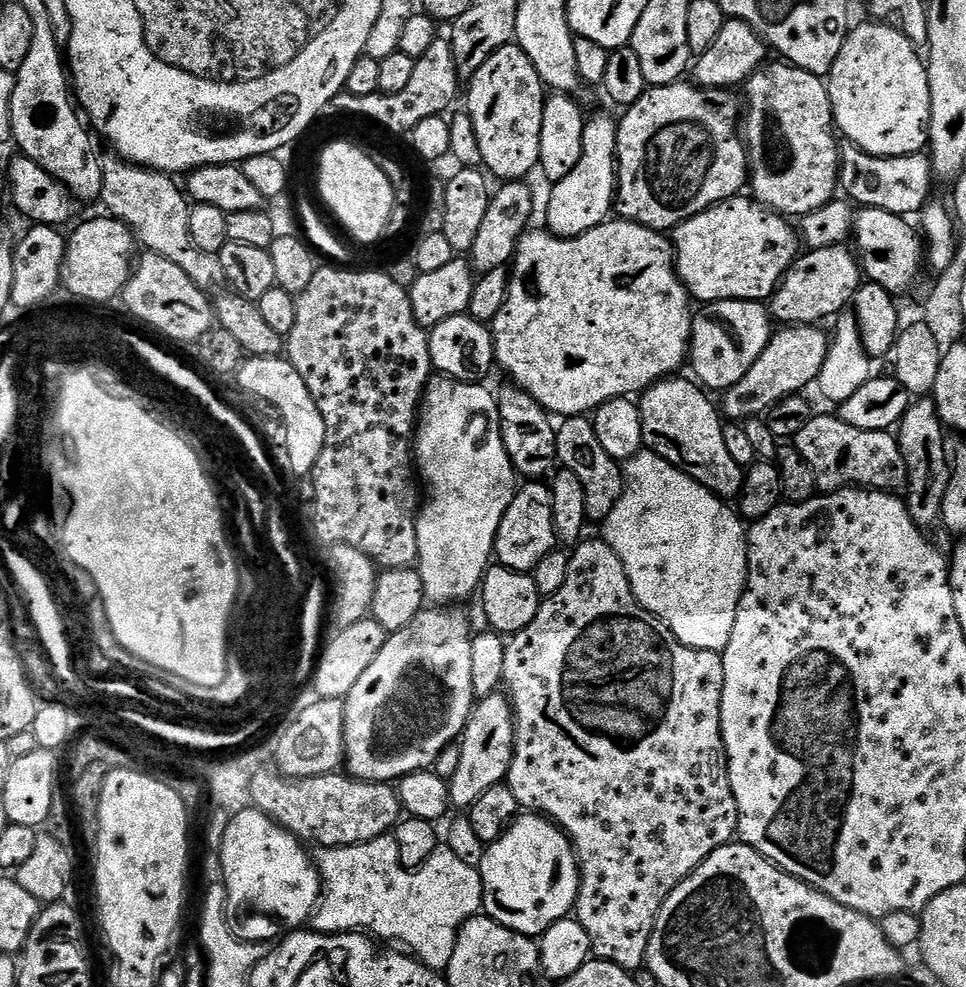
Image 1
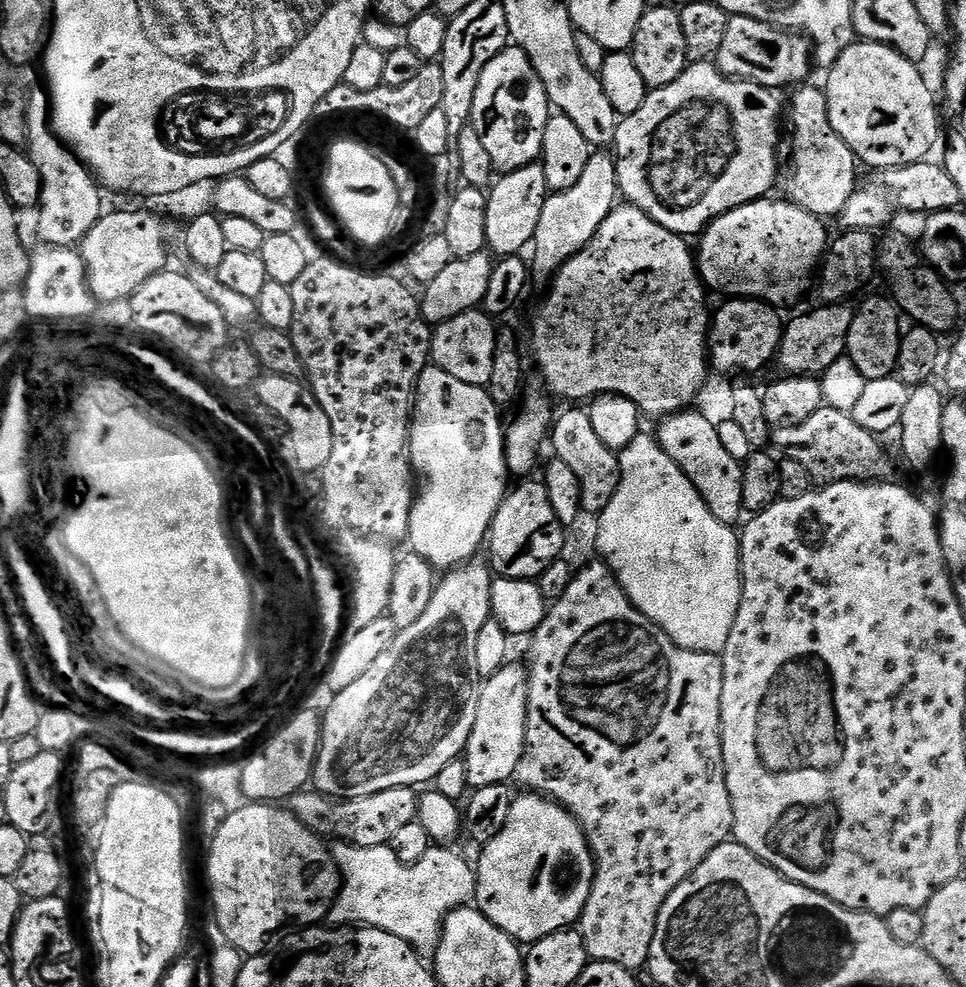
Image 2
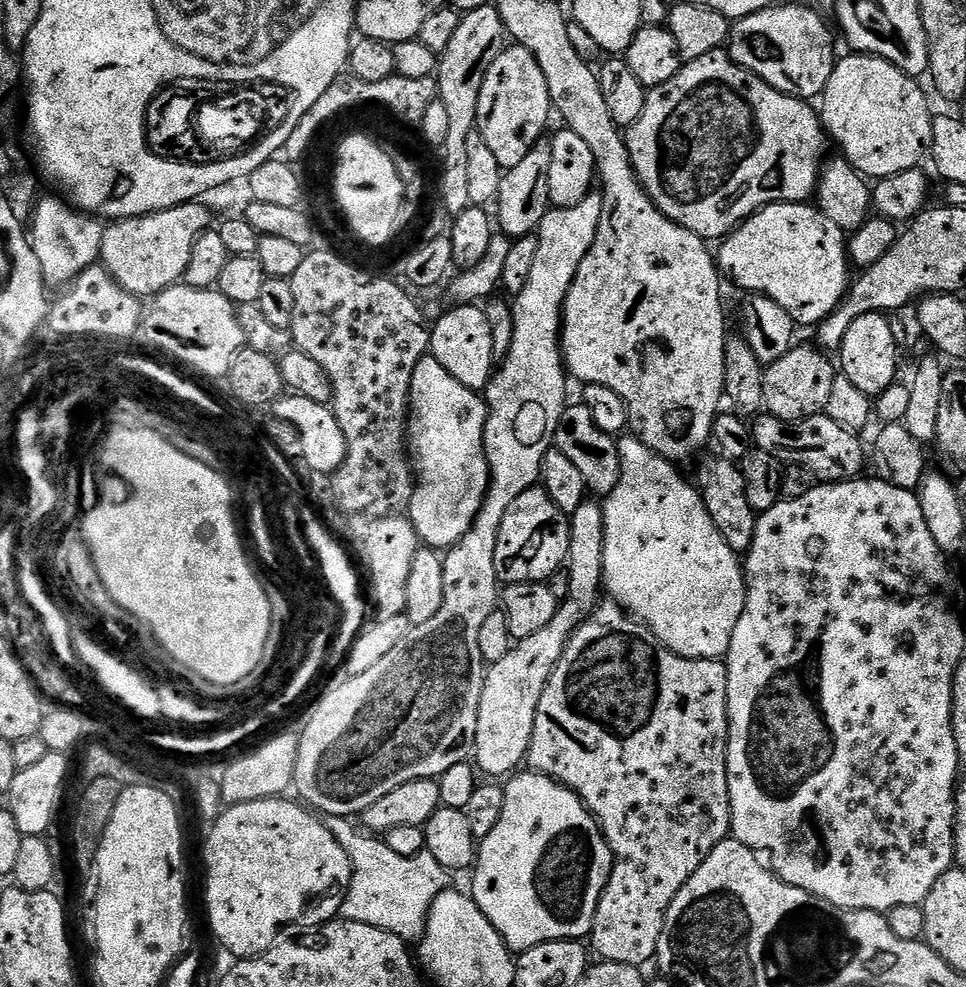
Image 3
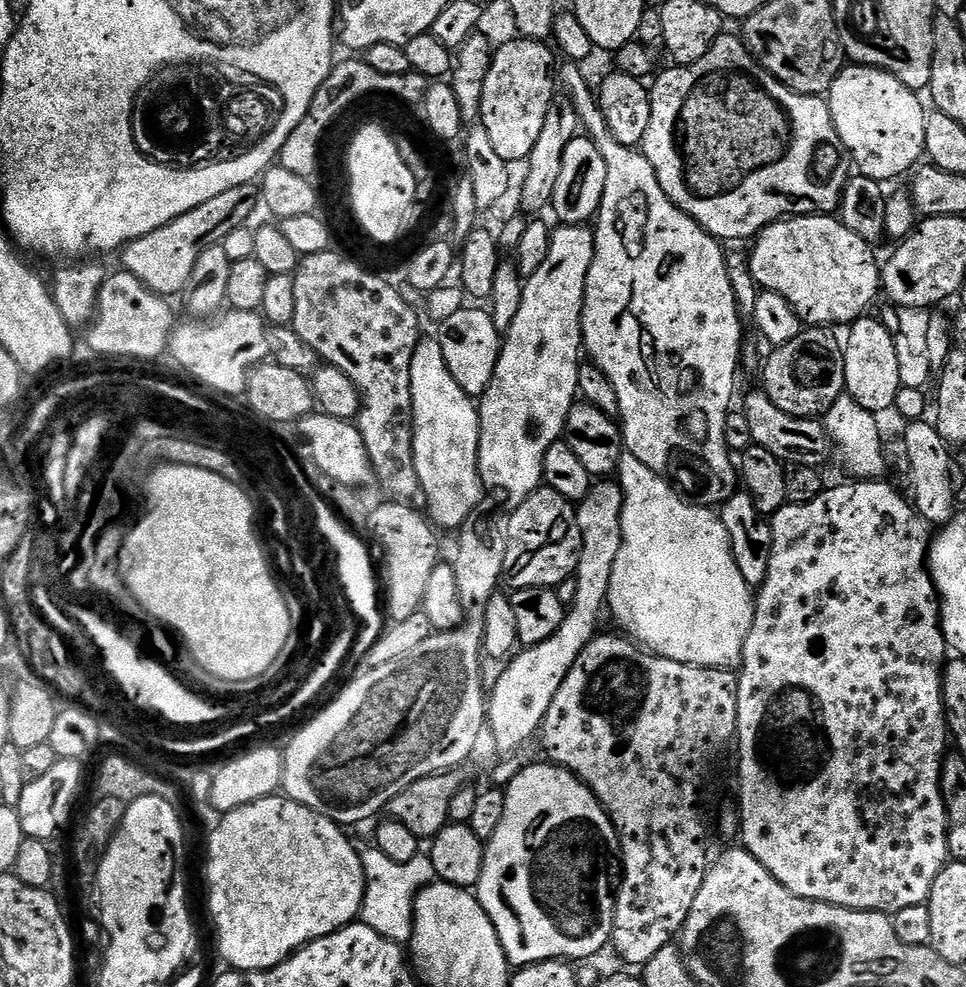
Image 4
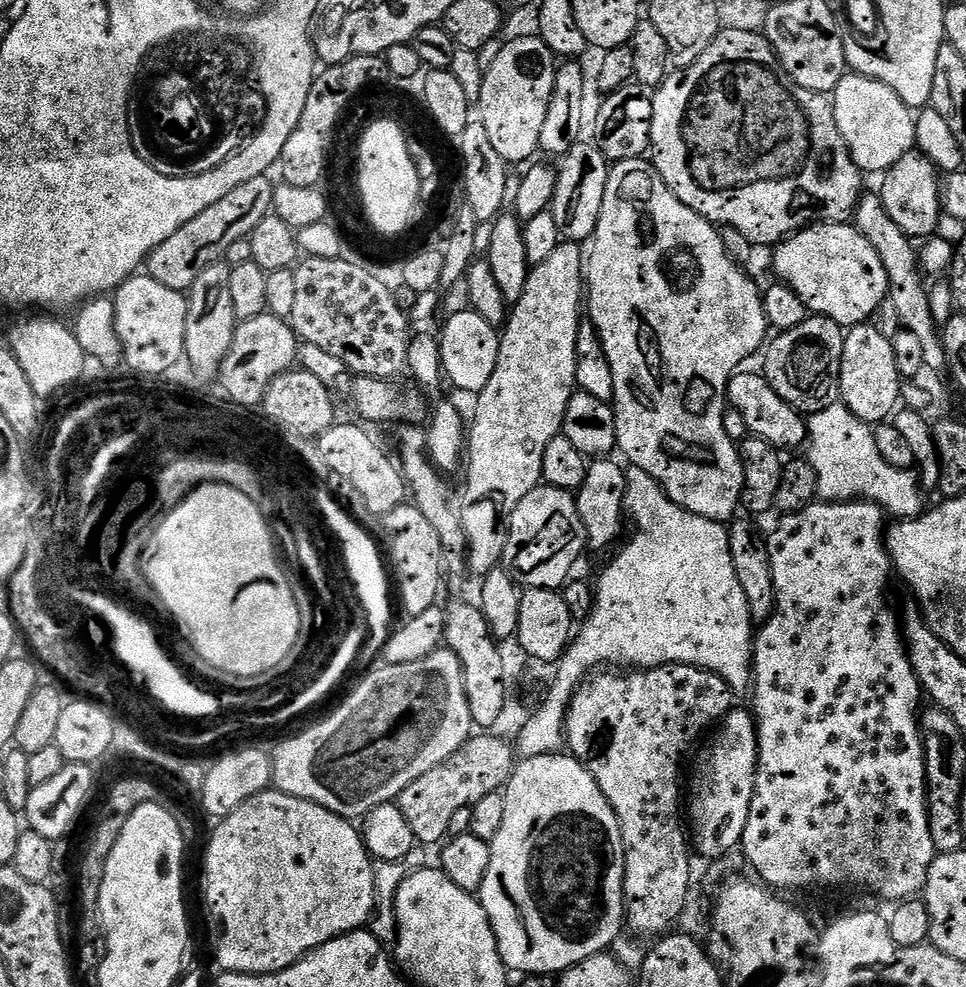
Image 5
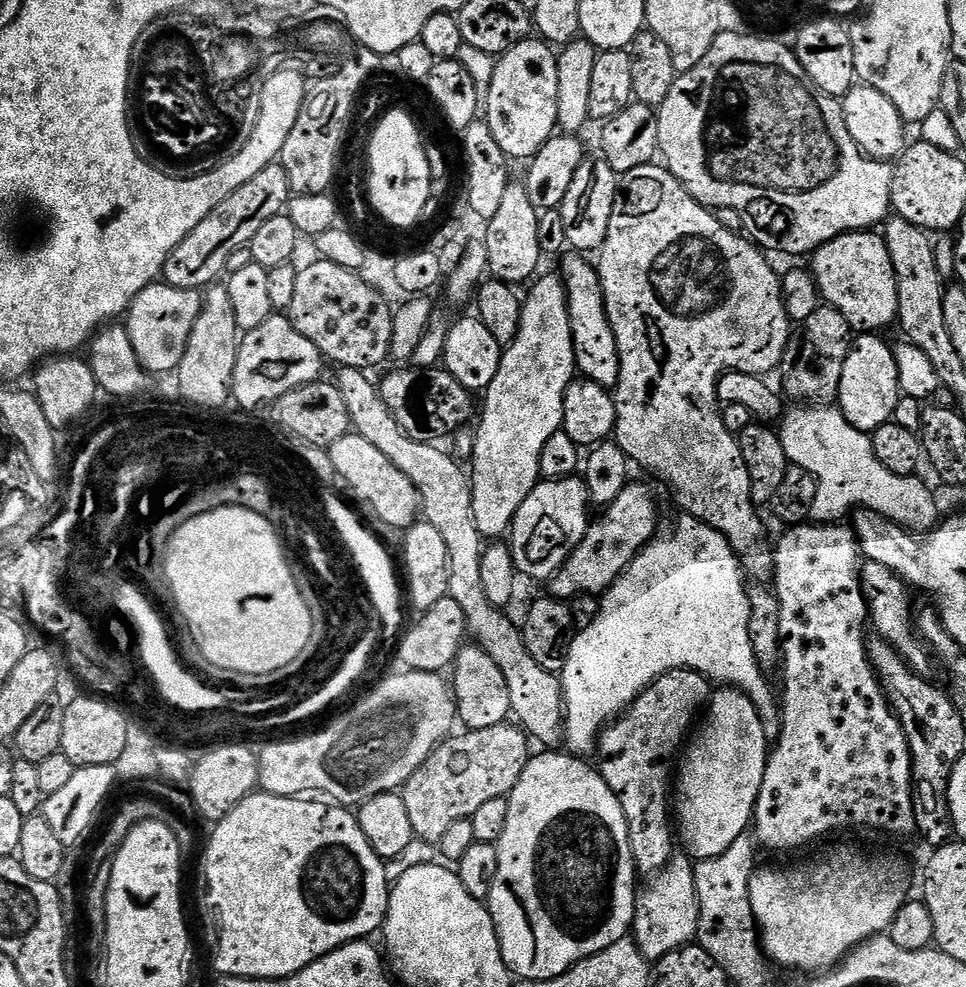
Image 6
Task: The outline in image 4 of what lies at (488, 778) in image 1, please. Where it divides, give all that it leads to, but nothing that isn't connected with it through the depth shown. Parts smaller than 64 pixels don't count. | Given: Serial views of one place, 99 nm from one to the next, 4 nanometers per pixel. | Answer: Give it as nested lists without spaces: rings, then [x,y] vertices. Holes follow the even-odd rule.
[[[604,478],[593,483],[591,490],[576,504],[576,517],[578,518],[578,530],[580,531],[580,555],[576,558],[576,570],[574,579],[574,602],[567,605],[562,626],[540,644],[529,644],[523,650],[517,651],[503,665],[504,673],[496,680],[496,685],[491,685],[486,696],[486,728],[492,731],[492,740],[501,749],[501,753],[507,754],[518,748],[523,748],[529,743],[528,739],[535,737],[540,731],[540,725],[546,718],[546,710],[550,710],[550,702],[554,702],[554,694],[558,694],[558,686],[570,674],[578,654],[597,635],[600,624],[600,611],[605,611],[608,603],[608,587],[610,586],[610,574],[614,570],[614,558],[618,558],[618,550],[622,546],[622,510],[624,509],[624,495],[619,483],[612,478]]]

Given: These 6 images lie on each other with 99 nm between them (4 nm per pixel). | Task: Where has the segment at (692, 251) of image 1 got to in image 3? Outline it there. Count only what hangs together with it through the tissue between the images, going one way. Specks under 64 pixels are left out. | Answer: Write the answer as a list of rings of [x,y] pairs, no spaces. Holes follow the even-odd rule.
[[[811,203],[771,204],[770,206],[766,206],[761,212],[756,212],[750,219],[745,220],[739,228],[735,228],[730,235],[725,236],[719,248],[720,256],[718,252],[718,267],[721,273],[723,273],[727,279],[729,276],[738,287],[745,288],[745,293],[765,296],[774,302],[778,302],[778,306],[782,306],[782,310],[786,310],[786,314],[790,314],[793,325],[812,324],[812,326],[819,326],[822,321],[843,302],[845,296],[848,295],[850,289],[850,276],[848,280],[850,261],[848,259],[848,240],[846,239],[846,233],[844,229],[838,226],[838,222],[830,222],[830,218],[826,218],[826,214],[821,212],[819,207],[813,206]]]

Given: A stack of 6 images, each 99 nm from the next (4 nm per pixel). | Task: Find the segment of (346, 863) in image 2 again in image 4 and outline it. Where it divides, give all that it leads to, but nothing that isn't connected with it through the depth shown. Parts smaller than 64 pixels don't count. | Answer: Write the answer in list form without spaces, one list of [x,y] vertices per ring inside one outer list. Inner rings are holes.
[[[368,846],[368,849],[363,849],[360,861],[364,867],[364,901],[360,907],[359,919],[370,926],[370,930],[378,930],[382,938],[401,946],[407,945],[412,938],[412,907],[416,904],[416,893],[436,880],[431,858],[421,854],[410,858],[410,862],[394,862],[394,858],[386,858],[386,854],[382,854],[375,846]]]

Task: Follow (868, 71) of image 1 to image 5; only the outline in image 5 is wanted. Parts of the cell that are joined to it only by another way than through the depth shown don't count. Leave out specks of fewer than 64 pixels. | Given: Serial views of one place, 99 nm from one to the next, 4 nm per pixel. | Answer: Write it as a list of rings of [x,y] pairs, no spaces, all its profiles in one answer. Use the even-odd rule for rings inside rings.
[[[845,74],[836,91],[831,93],[830,99],[838,130],[861,173],[883,174],[916,148],[913,109],[904,105],[902,98],[898,98],[898,94],[890,90],[890,86],[874,78]]]

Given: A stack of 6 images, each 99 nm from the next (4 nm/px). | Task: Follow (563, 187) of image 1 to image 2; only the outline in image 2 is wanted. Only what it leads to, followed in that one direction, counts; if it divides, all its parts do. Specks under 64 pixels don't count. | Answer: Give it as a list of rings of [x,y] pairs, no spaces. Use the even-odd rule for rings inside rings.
[[[593,151],[586,162],[582,178],[574,186],[552,192],[542,206],[542,218],[534,241],[536,257],[530,260],[530,276],[533,281],[547,285],[571,256],[578,254],[598,234],[602,222],[618,204],[618,185],[616,183],[616,161],[607,151]]]

